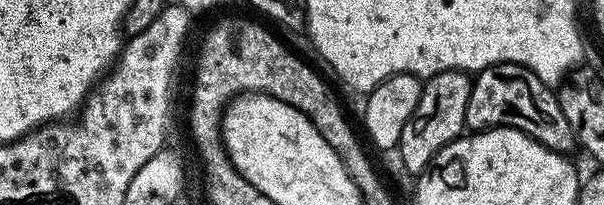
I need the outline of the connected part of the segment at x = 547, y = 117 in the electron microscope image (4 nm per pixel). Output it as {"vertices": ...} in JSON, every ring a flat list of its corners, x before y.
{"vertices":[[497,63,494,67,476,72,471,101,467,101,465,126,473,133,488,131,490,127,513,127,544,147,562,153,572,152,572,147,575,147,573,130,567,117,563,117,554,88,539,81,531,69,514,63]]}

